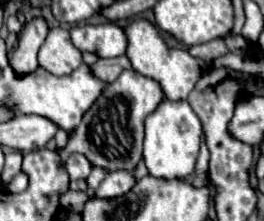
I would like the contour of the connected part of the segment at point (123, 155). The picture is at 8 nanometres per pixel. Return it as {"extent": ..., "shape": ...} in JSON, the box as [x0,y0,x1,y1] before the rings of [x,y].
{"extent":[66,69,164,171],"shape":[[[134,69],[124,71],[108,89],[98,97],[98,101],[86,111],[82,123],[76,127],[74,135],[70,137],[66,151],[84,155],[92,167],[102,167],[108,171],[134,171],[142,159],[142,141],[144,141],[144,119],[156,111],[164,93],[160,85],[136,73]]]}

